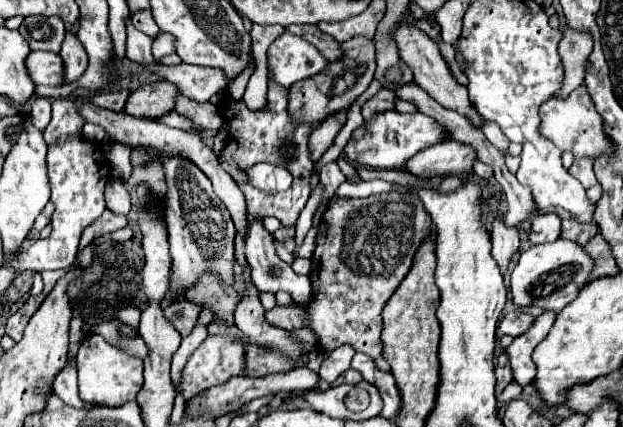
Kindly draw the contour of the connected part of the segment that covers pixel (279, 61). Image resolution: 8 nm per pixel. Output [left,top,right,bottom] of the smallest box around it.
[268,33,326,87]

